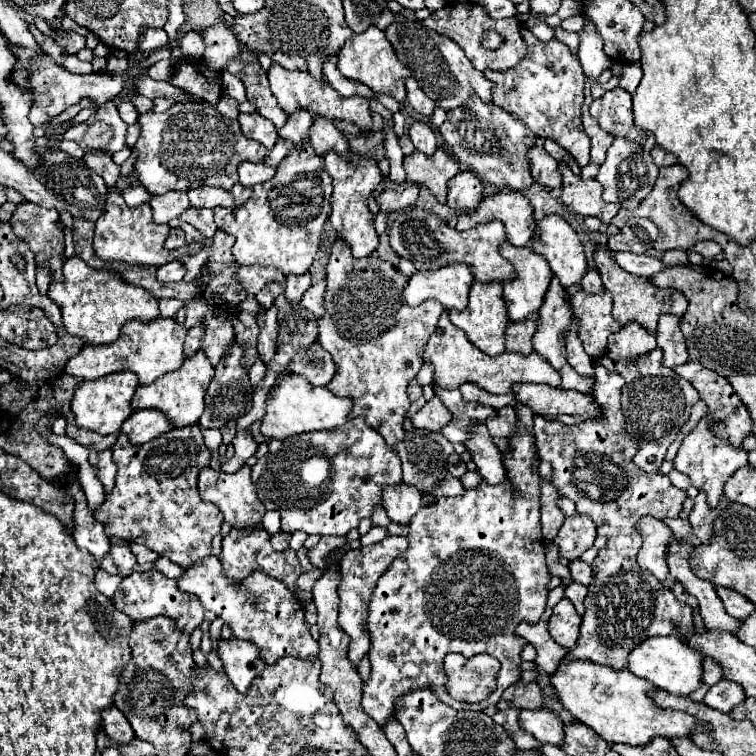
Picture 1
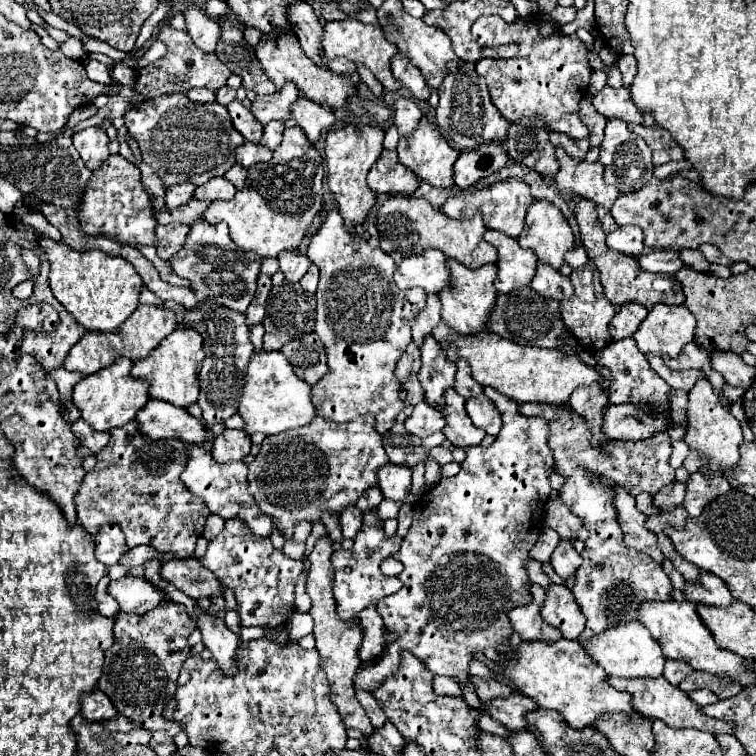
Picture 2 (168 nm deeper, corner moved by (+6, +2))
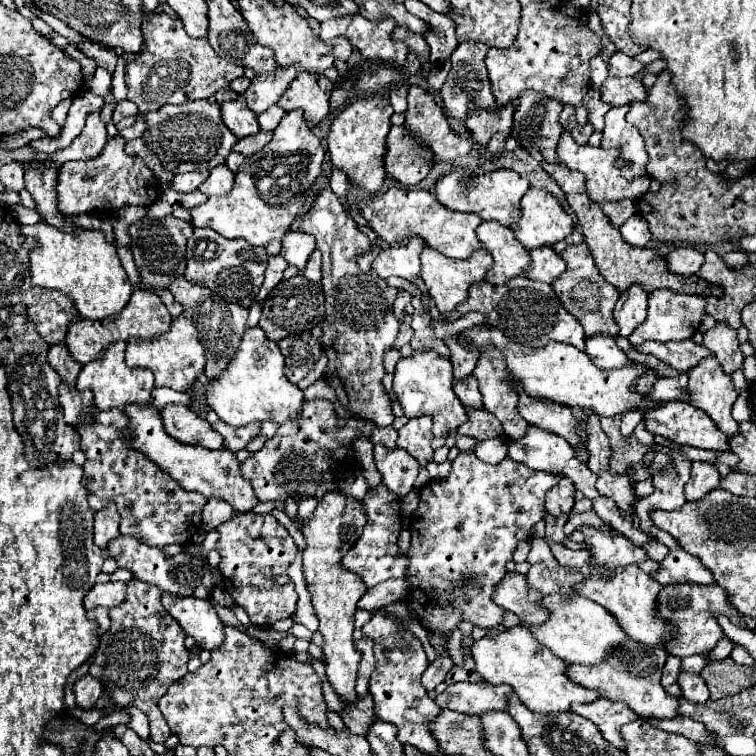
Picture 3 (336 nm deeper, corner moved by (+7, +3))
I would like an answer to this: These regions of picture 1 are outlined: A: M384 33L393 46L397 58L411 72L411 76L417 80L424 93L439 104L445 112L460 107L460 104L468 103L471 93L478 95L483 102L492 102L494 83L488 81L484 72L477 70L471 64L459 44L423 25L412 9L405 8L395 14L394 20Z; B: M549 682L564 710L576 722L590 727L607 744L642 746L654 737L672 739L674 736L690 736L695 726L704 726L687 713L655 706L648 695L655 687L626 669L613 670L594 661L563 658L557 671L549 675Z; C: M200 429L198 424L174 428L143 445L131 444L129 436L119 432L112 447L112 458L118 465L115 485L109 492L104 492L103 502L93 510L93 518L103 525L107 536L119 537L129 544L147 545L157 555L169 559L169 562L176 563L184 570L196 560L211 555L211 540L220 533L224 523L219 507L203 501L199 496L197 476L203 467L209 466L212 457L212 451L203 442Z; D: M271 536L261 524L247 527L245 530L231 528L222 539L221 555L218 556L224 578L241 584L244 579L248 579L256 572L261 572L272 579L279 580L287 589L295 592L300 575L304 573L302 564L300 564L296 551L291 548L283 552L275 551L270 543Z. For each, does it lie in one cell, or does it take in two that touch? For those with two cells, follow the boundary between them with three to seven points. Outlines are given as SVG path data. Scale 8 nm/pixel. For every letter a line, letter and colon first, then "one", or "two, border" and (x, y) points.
A: one
B: one
C: one
D: one

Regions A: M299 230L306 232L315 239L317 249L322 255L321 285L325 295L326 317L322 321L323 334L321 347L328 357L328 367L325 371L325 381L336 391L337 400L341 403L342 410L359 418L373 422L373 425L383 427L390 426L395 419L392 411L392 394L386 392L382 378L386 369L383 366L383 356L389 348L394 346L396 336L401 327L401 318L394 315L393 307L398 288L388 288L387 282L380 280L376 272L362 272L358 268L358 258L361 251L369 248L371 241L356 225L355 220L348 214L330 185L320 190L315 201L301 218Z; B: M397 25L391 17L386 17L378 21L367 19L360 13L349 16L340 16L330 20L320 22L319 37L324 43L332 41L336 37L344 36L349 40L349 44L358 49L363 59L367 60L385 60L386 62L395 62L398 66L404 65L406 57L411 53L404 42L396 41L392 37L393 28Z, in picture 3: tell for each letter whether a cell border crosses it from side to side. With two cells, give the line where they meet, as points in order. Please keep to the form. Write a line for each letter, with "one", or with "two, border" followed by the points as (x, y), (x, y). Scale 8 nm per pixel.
A: one
B: one

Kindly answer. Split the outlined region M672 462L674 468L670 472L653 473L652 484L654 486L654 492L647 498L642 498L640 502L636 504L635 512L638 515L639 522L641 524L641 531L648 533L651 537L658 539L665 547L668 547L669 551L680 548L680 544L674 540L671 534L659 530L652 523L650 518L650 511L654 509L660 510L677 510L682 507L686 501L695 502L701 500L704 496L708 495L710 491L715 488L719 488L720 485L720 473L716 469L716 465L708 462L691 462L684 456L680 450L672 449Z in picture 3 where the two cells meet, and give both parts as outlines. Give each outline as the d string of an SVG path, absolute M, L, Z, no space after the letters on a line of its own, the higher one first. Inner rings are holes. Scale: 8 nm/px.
M672 449L672 462L674 468L670 472L653 473L652 484L654 492L647 498L642 498L636 504L635 512L641 524L641 531L658 539L669 551L680 548L680 544L674 540L671 534L659 530L652 523L650 511L677 510L686 503L685 485L691 475L691 461L680 450Z
M691 462L691 475L685 485L686 500L695 502L703 499L710 491L719 488L720 481L720 473L715 464Z

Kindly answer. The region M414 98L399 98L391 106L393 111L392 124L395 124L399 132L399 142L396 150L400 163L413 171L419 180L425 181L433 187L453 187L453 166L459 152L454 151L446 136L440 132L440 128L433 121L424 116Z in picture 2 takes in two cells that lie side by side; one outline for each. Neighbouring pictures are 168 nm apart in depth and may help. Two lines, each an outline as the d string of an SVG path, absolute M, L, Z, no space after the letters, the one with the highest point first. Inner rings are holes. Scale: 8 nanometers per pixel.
M399 98L391 106L392 124L395 124L400 137L411 137L424 116L414 98Z
M423 116L421 124L418 125L411 137L399 138L396 150L400 163L413 171L419 180L425 181L433 187L453 187L453 166L460 153L454 151L454 148L446 140L446 136L440 132L440 128L433 121Z

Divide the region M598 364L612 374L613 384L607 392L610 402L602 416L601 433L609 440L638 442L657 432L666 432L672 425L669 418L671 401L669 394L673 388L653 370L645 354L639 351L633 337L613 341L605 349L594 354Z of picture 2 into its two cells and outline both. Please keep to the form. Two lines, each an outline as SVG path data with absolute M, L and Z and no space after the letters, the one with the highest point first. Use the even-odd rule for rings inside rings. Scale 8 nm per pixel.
M633 337L620 341L613 341L605 349L594 354L598 364L607 368L612 374L613 384L607 392L610 404L630 404L636 407L649 408L650 415L654 418L668 418L671 412L669 394L673 388L667 381L653 370L645 354L639 351Z
M609 404L603 412L601 433L609 440L638 442L657 432L666 432L671 425L671 418L654 418L647 407Z

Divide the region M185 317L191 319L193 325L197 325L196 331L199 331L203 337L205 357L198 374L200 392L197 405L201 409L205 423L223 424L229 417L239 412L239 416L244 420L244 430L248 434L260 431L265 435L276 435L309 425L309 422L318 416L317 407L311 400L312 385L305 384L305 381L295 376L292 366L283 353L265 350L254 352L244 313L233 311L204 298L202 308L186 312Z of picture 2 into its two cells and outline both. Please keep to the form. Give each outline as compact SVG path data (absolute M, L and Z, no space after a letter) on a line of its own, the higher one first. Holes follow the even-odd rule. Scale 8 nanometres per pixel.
M204 298L202 308L186 312L185 317L191 319L193 325L197 325L196 331L203 337L205 357L198 374L200 386L198 408L201 409L205 423L223 424L238 412L238 400L245 384L246 366L254 352L246 316L244 313L233 311Z
M280 351L253 352L246 366L245 384L242 386L241 397L238 400L238 412L244 420L245 432L251 434L260 431L265 435L276 435L309 425L309 422L318 416L317 407L311 400L311 390L312 385L305 384L305 381L295 376L292 366Z

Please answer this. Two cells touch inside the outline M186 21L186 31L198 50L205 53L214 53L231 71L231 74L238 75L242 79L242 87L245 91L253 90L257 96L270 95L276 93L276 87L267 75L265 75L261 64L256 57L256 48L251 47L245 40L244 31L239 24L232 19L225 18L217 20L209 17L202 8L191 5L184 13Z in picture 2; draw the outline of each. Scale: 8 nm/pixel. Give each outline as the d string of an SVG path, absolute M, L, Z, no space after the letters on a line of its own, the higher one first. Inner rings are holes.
M191 5L184 13L186 31L198 50L214 53L217 42L221 38L220 20L206 15L202 8Z
M232 19L220 20L221 38L217 42L214 54L224 63L231 74L242 79L245 91L253 90L257 96L276 93L276 87L267 75L256 57L256 48L245 40L244 31Z

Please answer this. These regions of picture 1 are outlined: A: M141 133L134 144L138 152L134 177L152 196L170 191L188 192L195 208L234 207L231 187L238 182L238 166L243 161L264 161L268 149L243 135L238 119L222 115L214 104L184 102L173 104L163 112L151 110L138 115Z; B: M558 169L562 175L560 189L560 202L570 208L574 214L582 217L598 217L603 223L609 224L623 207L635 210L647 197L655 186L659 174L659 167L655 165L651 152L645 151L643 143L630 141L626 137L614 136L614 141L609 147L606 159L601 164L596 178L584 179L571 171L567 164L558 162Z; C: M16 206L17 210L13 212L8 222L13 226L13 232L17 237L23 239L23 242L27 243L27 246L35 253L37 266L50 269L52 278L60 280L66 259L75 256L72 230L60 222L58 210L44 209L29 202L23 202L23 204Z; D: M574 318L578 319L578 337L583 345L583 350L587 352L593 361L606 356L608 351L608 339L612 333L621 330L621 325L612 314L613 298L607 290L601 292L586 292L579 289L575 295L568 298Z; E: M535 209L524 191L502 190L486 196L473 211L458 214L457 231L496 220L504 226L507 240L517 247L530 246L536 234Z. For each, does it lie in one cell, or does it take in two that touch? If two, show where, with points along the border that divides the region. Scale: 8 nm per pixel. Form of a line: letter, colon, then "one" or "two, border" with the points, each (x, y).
A: two, border (229, 191), (216, 186), (201, 185), (188, 192)
B: two, border (596, 177), (601, 187), (602, 198), (609, 202), (616, 202), (621, 207)
C: two, border (60, 222), (59, 226), (63, 234), (62, 254), (66, 258)
D: one
E: one

